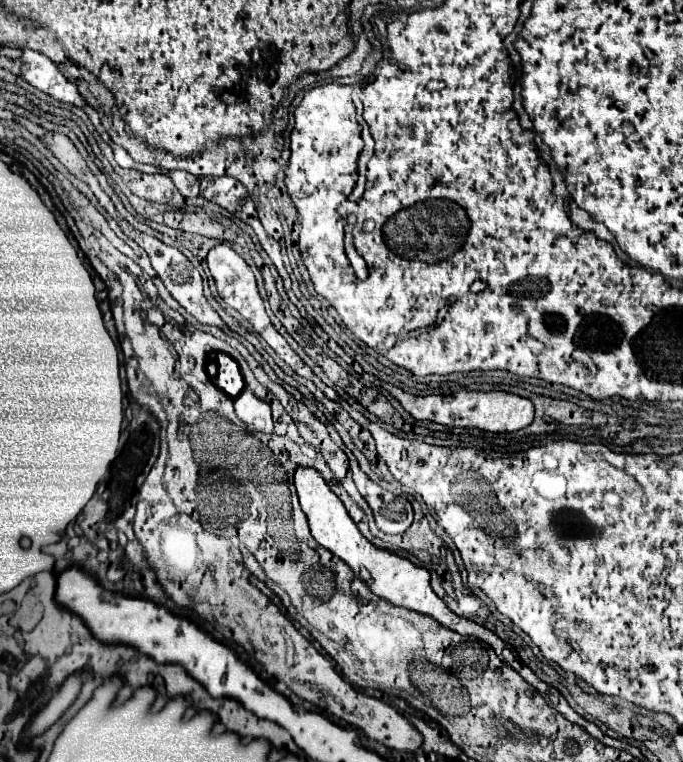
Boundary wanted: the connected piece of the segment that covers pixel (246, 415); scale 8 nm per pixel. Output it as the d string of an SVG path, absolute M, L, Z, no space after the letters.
M245 387L235 397L235 411L241 421L247 423L253 431L273 433L273 419L271 419L271 407L267 401L259 399L249 387Z

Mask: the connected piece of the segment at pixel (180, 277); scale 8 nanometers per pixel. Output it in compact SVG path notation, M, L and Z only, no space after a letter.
M137 231L137 235L131 237L131 239L133 239L135 243L139 243L139 245L147 251L153 269L157 271L157 275L161 277L161 281L165 283L165 287L169 289L169 293L173 295L173 299L177 299L179 305L181 305L185 311L189 311L189 313L191 313L197 321L201 321L201 323L217 325L217 327L223 327L225 333L231 333L231 331L225 327L225 323L221 321L221 317L217 315L217 311L213 311L213 307L211 307L209 301L205 299L205 295L203 295L203 281L201 281L199 271L191 265L191 261L189 261L177 247L169 247L169 245L165 245L163 241L159 241L157 237L145 235L145 233L139 233L139 231Z

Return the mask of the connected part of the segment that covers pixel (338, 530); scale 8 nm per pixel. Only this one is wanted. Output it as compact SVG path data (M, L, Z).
M297 467L295 469L295 475L293 475L293 481L295 481L295 489L297 489L297 497L299 497L299 503L301 503L301 509L303 513L307 515L309 519L309 527L311 527L311 535L315 537L315 541L319 545L323 545L325 549L329 549L333 555L337 555L341 561L345 561L353 573L359 577L359 571L361 569L367 569L369 573L369 579L365 581L371 591L383 599L387 599L389 603L393 605L399 605L399 607L405 607L405 609L413 609L417 613L423 613L423 615L429 615L433 619L437 619L441 625L445 625L447 629L453 629L461 635L469 635L469 637L477 637L485 643L489 643L495 653L503 659L503 649L507 647L507 643L503 643L493 631L485 629L483 625L475 623L475 621L469 621L465 617L459 617L455 615L445 603L443 599L439 599L435 595L435 591L431 589L429 585L429 571L423 569L423 567L417 567L413 565L409 559L405 557L399 557L387 549L379 549L375 547L373 543L369 543L357 529L357 525L353 523L353 519L349 517L349 513L345 511L343 503L339 501L339 497L329 489L329 485L325 483L325 479L321 477L321 473L317 469L311 469L311 467Z

